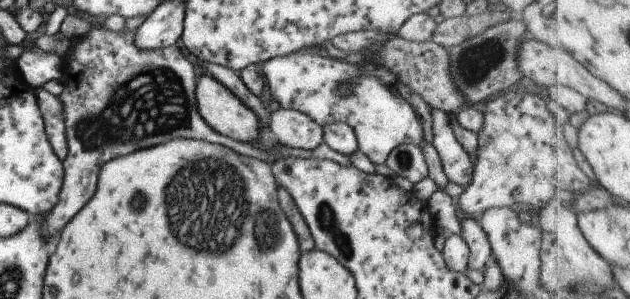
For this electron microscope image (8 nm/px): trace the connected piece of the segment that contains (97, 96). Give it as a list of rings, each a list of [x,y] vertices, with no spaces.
[[[91,21],[89,32],[74,43],[73,53],[60,58],[63,75],[57,81],[64,87],[56,97],[63,106],[67,154],[61,161],[63,180],[57,202],[43,218],[43,224],[39,224],[39,232],[45,240],[55,241],[61,228],[91,198],[96,176],[105,161],[174,138],[201,139],[220,144],[241,155],[265,162],[299,157],[328,159],[352,166],[347,156],[331,150],[324,142],[313,150],[297,150],[279,144],[270,151],[260,151],[247,142],[237,142],[215,132],[197,112],[193,94],[195,70],[181,50],[173,44],[155,50],[137,50],[133,44],[133,34],[135,32],[125,27],[113,32]]]

